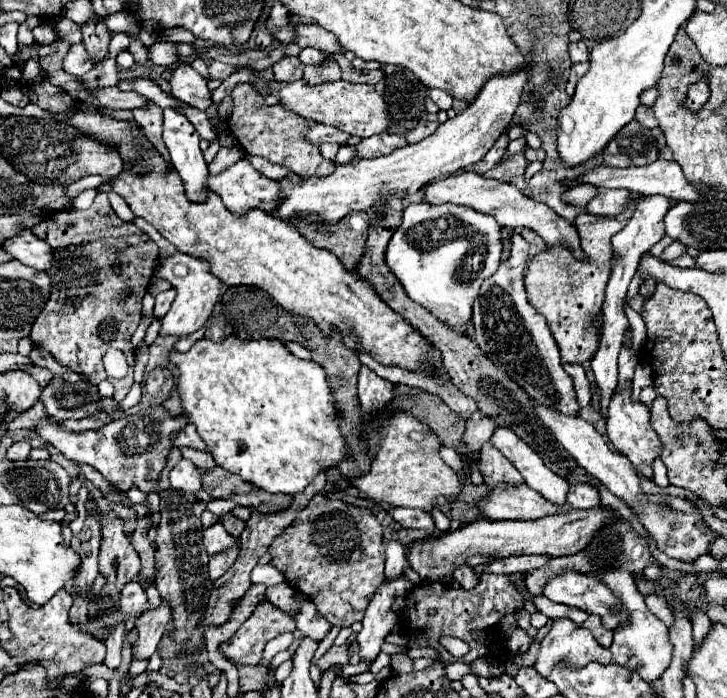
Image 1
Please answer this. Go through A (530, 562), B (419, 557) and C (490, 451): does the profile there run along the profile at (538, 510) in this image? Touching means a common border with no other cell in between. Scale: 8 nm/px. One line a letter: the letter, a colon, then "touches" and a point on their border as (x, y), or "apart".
A: apart
B: touches (522, 520)
C: touches (507, 485)

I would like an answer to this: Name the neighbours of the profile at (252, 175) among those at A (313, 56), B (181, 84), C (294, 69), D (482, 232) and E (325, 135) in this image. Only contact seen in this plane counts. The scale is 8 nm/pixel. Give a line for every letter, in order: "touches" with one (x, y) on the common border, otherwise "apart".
A: apart
B: apart
C: apart
D: apart
E: apart

